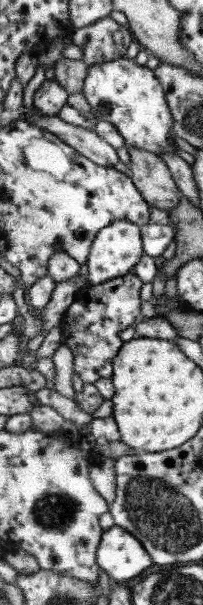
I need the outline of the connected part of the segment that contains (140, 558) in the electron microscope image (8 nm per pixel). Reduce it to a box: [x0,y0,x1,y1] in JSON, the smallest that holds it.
[96,525,155,583]

